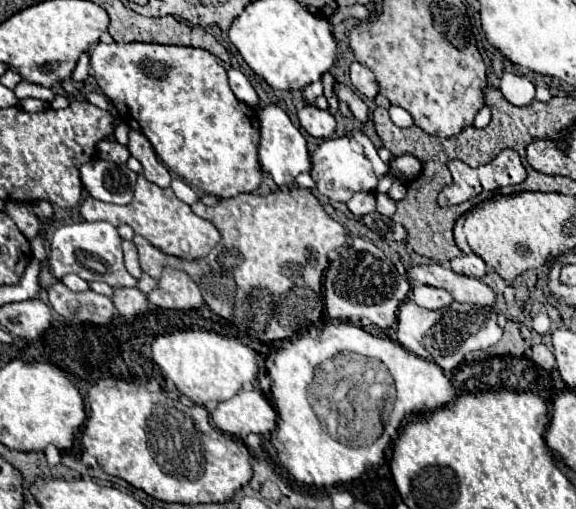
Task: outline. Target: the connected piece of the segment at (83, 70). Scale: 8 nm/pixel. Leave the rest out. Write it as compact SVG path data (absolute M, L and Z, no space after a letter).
M82 54L78 64L76 64L76 70L72 74L72 80L74 82L84 82L88 78L88 66L90 66L90 58L88 58L88 54Z

